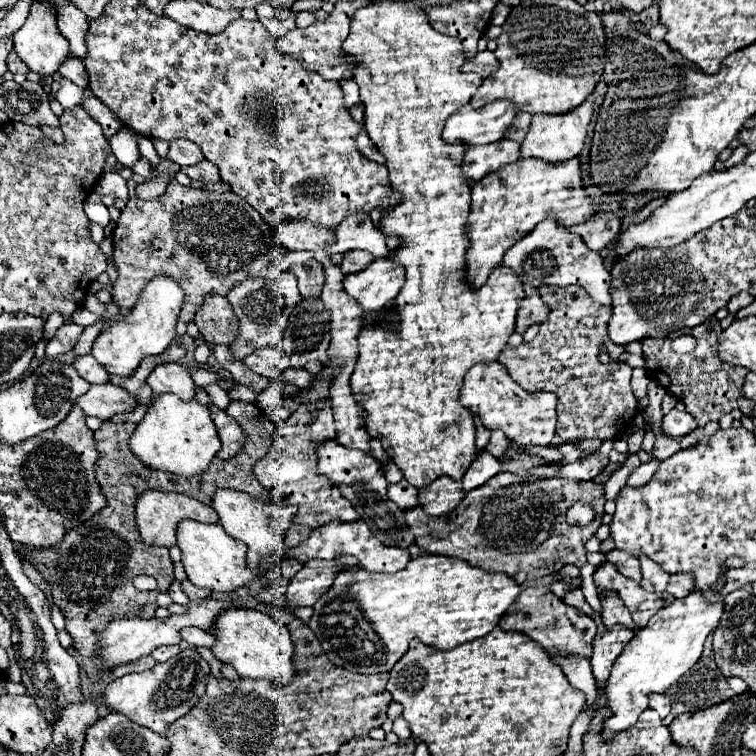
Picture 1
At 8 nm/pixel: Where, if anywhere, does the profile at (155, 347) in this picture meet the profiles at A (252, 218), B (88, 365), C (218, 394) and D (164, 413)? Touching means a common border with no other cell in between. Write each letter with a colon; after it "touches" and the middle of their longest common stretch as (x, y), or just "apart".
A: touches (174, 282)
B: touches (100, 364)
C: apart
D: apart

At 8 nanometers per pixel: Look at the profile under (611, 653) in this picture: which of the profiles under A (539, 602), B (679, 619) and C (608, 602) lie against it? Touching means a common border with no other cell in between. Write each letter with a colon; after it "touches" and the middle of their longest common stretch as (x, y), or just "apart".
A: touches (592, 644)
B: touches (615, 662)
C: touches (621, 626)

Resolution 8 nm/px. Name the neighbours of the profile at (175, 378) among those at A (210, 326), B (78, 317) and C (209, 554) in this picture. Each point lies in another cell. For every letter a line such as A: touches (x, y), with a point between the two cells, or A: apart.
A: apart
B: apart
C: apart

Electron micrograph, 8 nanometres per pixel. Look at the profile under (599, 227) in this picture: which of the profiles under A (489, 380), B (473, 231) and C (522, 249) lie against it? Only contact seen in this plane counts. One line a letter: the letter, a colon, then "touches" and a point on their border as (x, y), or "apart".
A: apart
B: touches (583, 221)
C: touches (584, 242)

